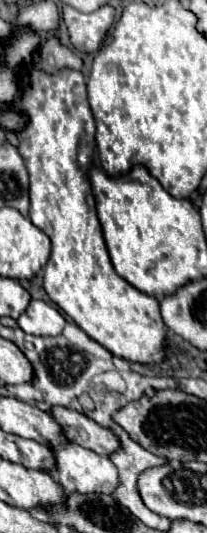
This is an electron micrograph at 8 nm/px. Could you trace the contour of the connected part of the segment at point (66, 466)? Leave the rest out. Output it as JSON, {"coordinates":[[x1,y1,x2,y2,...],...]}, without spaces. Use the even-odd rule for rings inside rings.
{"coordinates":[[77,443,53,447,55,467,51,475,65,489,65,493,113,493,119,475,107,455,97,455]]}

